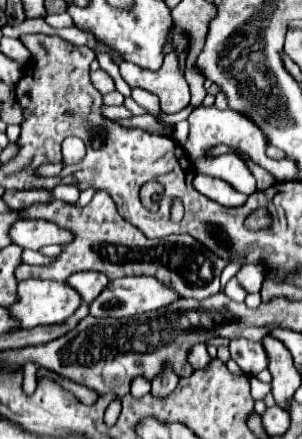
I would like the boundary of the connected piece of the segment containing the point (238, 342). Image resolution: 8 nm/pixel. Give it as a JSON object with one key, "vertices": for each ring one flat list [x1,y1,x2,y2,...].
{"vertices":[[242,337,232,339,230,353,232,353,232,359,238,363,238,367,250,377,258,375,262,369,268,367,268,355,266,355,262,343,242,339]]}

